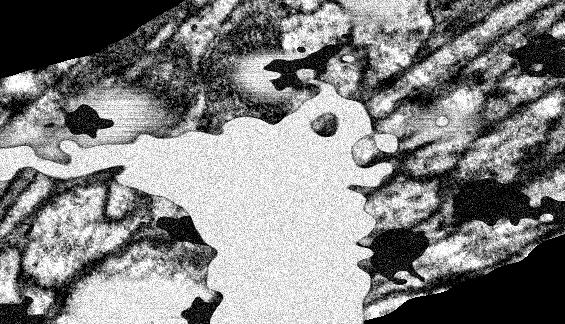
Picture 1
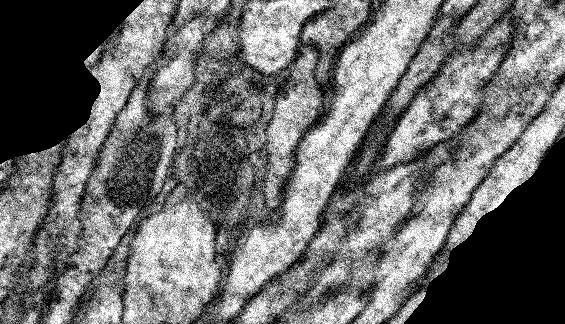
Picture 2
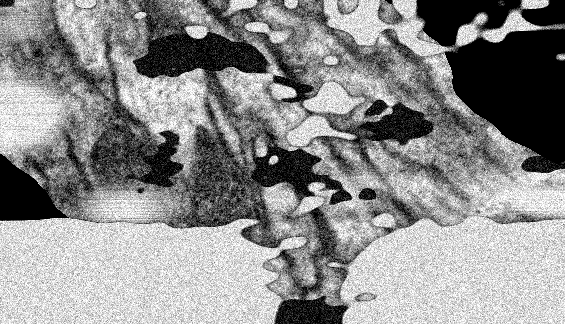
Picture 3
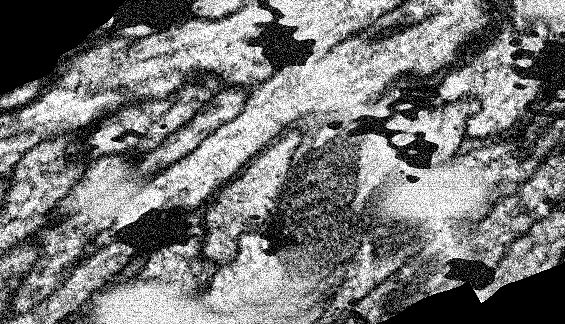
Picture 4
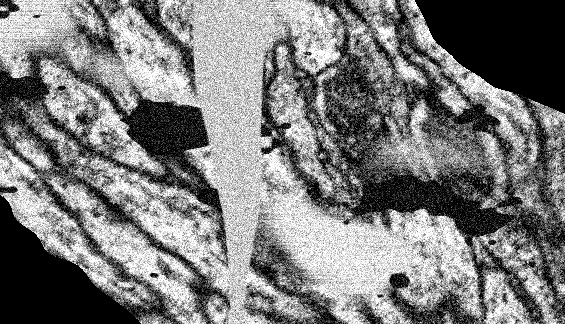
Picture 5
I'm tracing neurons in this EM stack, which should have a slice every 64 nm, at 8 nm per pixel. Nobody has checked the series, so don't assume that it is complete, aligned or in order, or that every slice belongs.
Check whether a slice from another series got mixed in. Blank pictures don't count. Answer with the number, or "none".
none

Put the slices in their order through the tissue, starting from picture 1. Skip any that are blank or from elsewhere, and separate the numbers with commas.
1, 4, 3, 5, 2

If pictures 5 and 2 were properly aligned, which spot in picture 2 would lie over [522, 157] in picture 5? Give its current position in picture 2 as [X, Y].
[77, 161]

